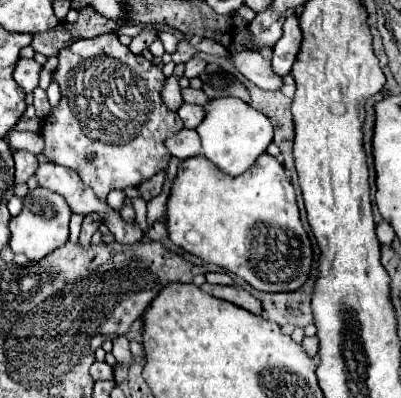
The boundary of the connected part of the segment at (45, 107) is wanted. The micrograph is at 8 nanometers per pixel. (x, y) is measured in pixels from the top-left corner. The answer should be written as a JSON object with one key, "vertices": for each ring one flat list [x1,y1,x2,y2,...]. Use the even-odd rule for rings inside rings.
{"vertices":[[36,88,34,90,34,106,36,106,36,116,38,118,46,118,50,114,50,104,48,104,48,98,46,98,46,92,42,88]]}

